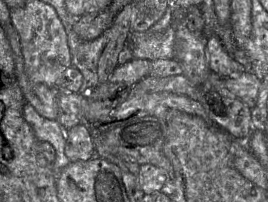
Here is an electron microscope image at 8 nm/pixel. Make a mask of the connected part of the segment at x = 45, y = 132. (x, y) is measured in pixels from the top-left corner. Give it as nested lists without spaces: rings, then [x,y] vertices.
[[[29,103],[23,107],[23,117],[31,126],[37,140],[49,142],[55,149],[55,159],[51,167],[55,173],[64,169],[70,160],[65,155],[65,129],[56,121],[41,116]]]

